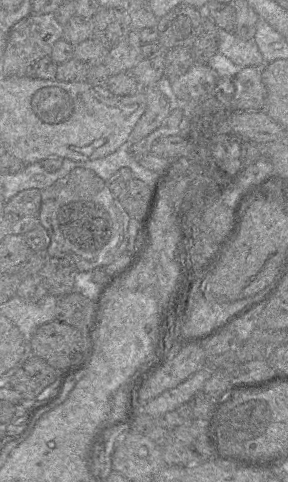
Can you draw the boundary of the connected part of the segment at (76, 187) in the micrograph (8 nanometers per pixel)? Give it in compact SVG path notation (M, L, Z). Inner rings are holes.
M75 168L51 186L42 190L42 199L54 199L60 207L74 201L92 201L105 207L115 198L108 184L93 171Z

